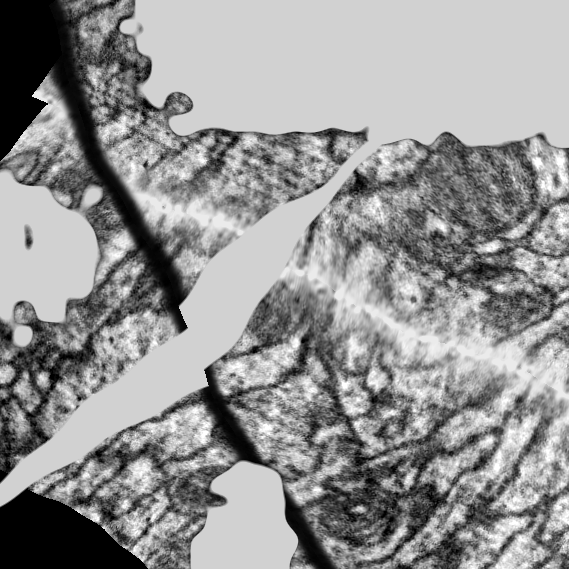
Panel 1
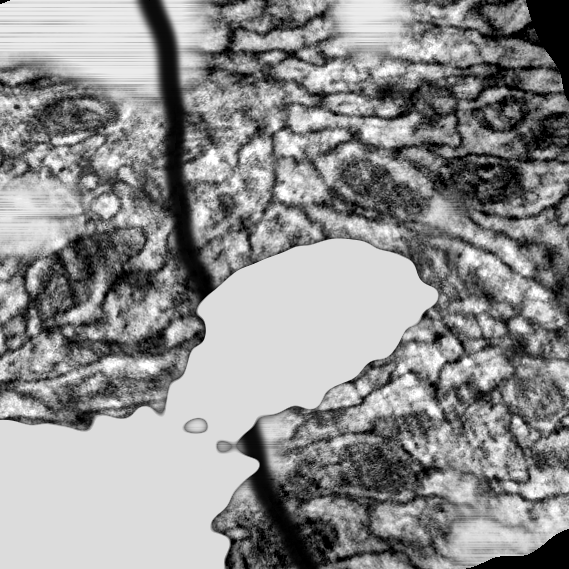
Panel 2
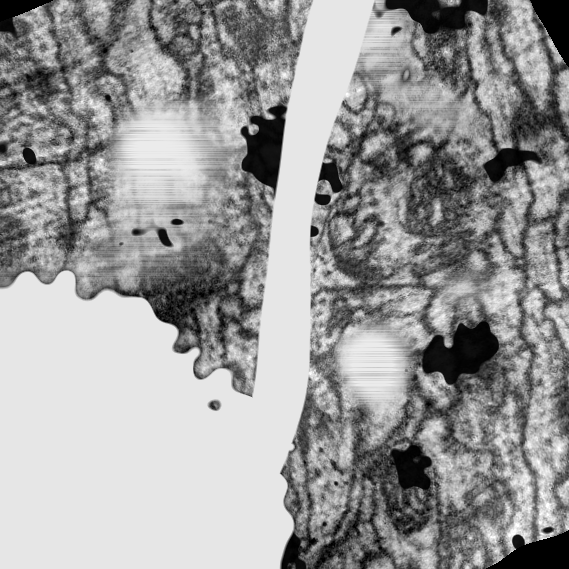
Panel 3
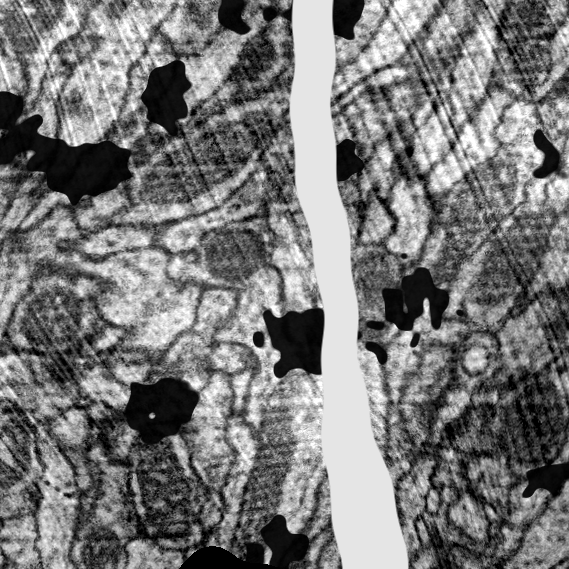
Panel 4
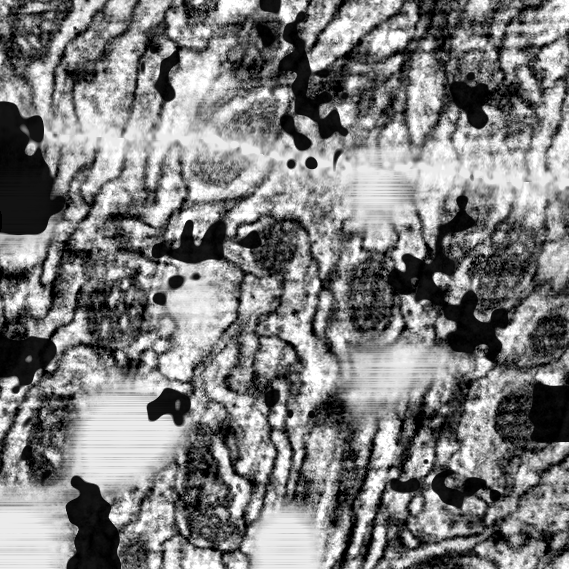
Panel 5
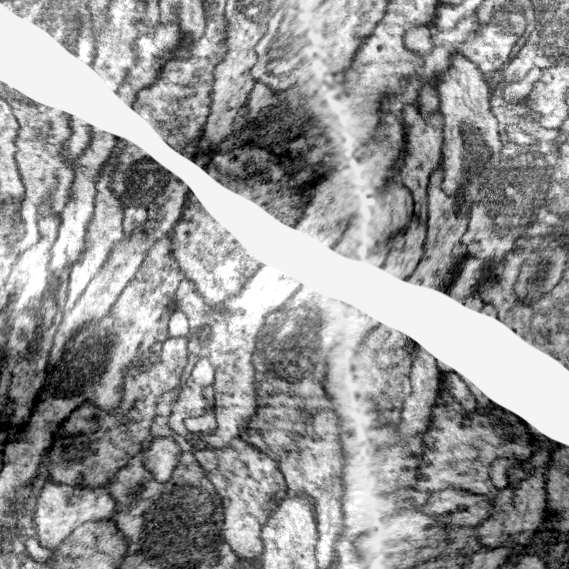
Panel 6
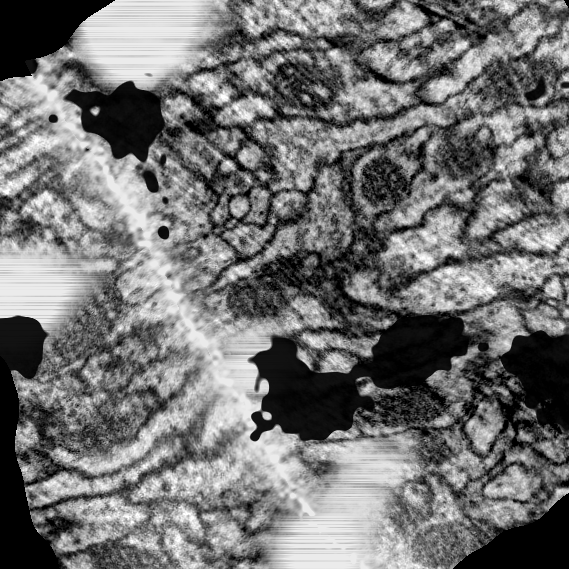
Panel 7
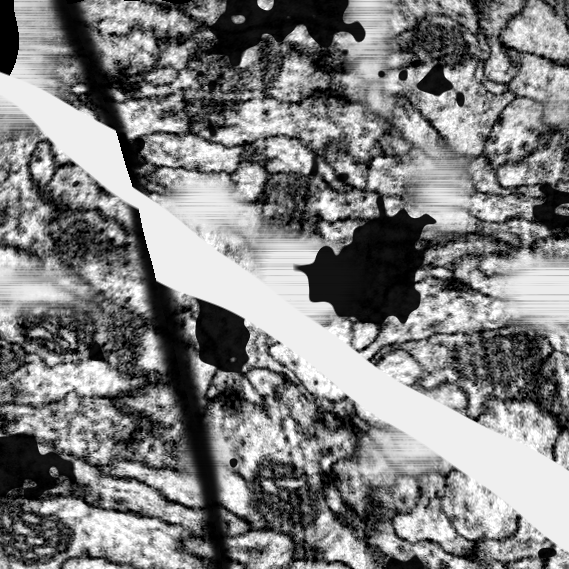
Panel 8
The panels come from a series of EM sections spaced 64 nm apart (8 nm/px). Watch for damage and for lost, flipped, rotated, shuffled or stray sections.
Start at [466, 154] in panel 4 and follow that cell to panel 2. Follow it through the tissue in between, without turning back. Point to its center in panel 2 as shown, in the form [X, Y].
[406, 395]

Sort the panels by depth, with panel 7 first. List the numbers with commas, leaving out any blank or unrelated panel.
7, 1, 6, 8, 3, 2, 5, 4

